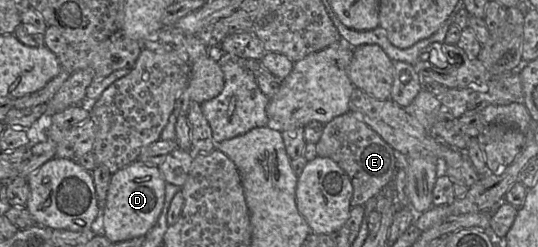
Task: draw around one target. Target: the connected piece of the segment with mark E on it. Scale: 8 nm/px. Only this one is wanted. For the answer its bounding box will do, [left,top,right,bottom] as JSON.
[316,111,396,208]

